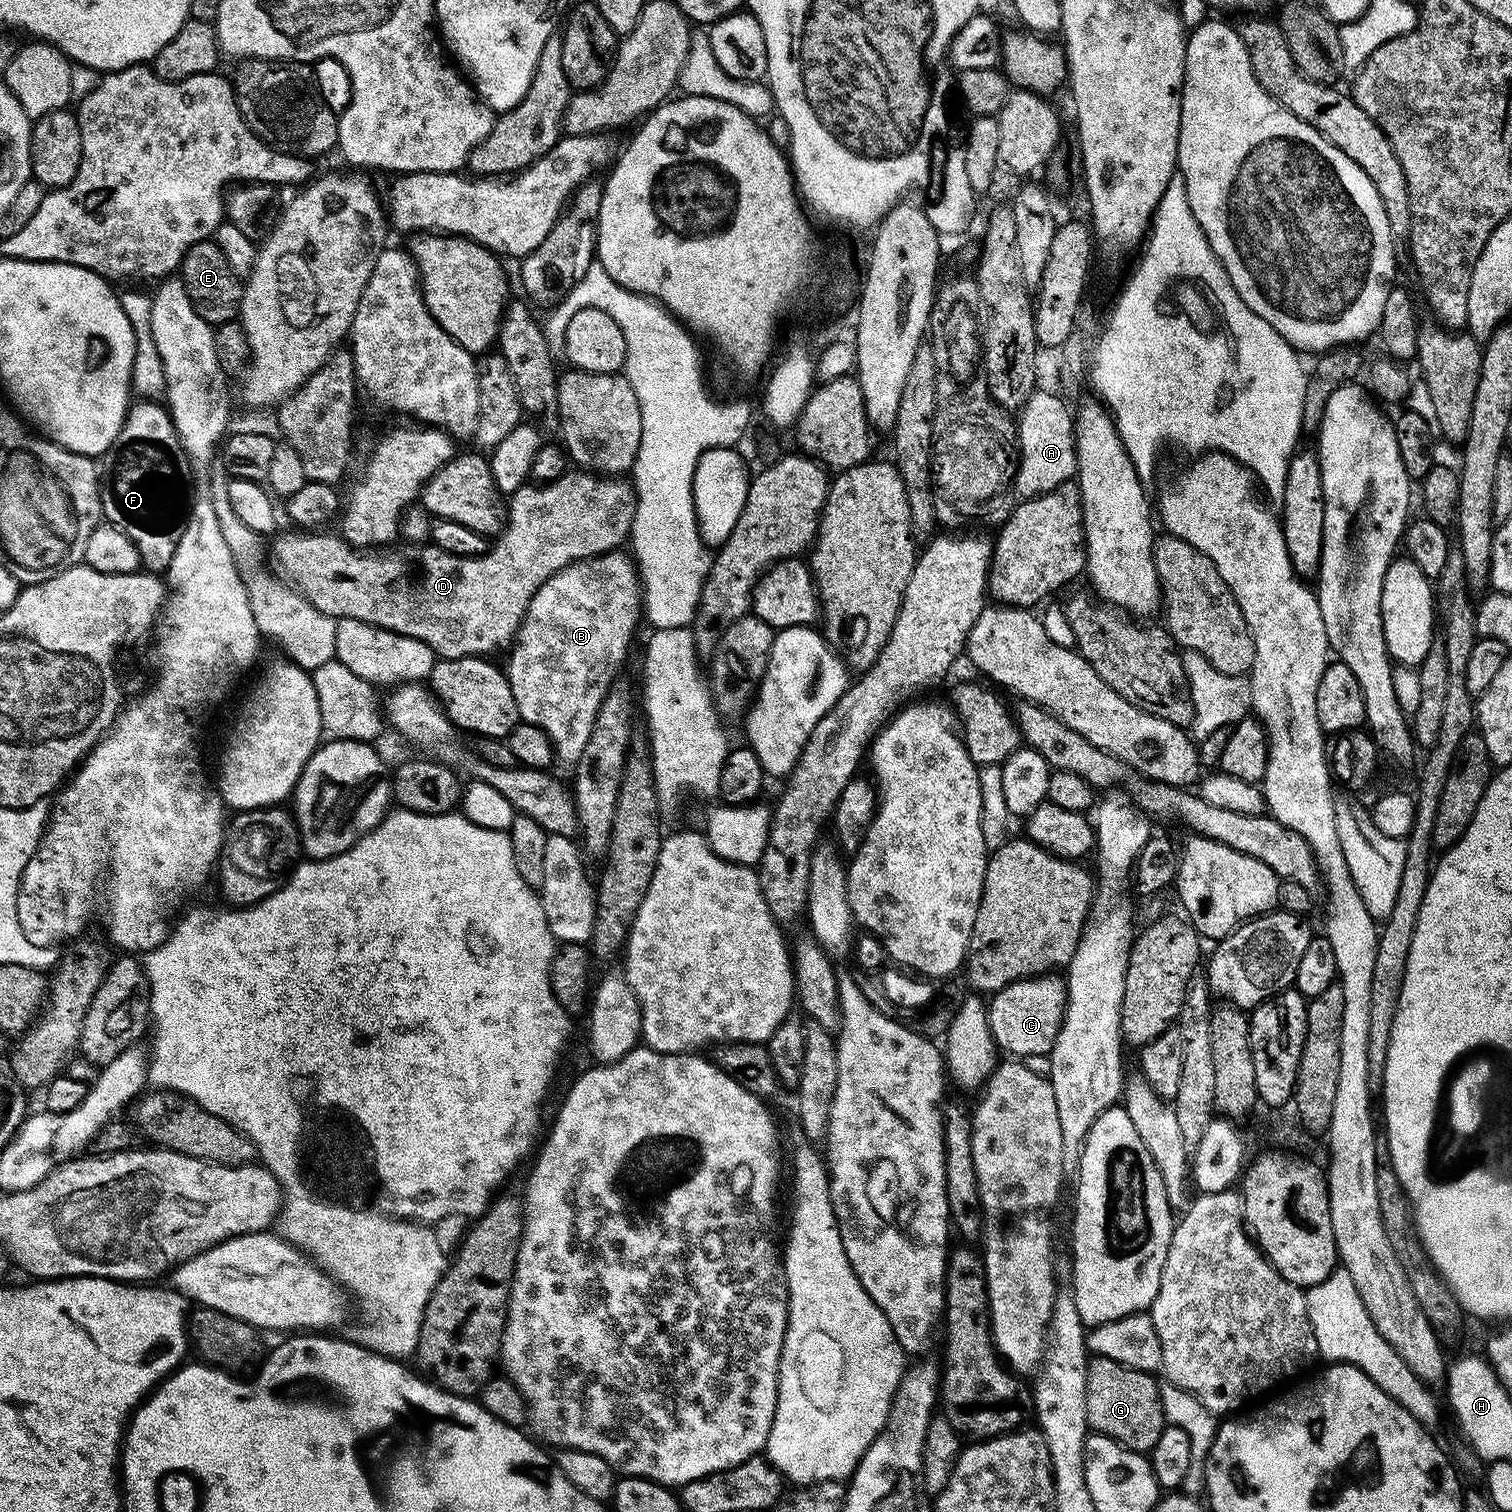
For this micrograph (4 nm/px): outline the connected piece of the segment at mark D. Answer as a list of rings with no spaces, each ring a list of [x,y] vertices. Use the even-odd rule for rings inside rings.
[[[566,470],[558,479],[548,483],[529,482],[523,484],[517,492],[511,493],[506,500],[506,523],[502,531],[495,537],[494,543],[489,547],[483,556],[455,556],[446,554],[446,550],[437,548],[435,544],[401,543],[401,548],[397,546],[389,547],[387,550],[361,550],[354,548],[344,541],[343,536],[333,534],[333,536],[320,536],[324,534],[309,534],[304,530],[291,530],[285,536],[277,535],[276,541],[270,544],[270,552],[276,555],[276,560],[280,563],[280,568],[286,575],[292,576],[291,583],[297,592],[300,592],[308,599],[314,607],[324,612],[328,616],[335,617],[336,620],[354,618],[358,622],[373,624],[379,628],[385,628],[391,632],[397,632],[410,638],[418,638],[418,642],[426,642],[430,650],[435,652],[440,658],[462,658],[463,656],[483,656],[487,657],[488,652],[496,652],[499,648],[507,649],[515,641],[516,634],[520,630],[520,624],[524,621],[524,615],[528,609],[528,604],[534,598],[534,594],[547,582],[554,574],[558,574],[566,566],[577,564],[580,560],[589,560],[595,556],[605,556],[608,552],[617,551],[621,547],[620,543],[629,539],[634,522],[634,510],[636,509],[636,490],[631,483],[624,478],[613,478],[603,474],[597,474],[587,470]]]

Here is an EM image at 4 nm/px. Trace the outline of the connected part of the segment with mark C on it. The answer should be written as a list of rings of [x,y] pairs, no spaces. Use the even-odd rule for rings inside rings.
[[[1060,974],[1028,976],[1008,984],[986,1004],[990,1034],[997,1049],[1001,1053],[1009,1052],[1012,1058],[1047,1057],[1056,1041],[1056,1033],[1060,1031],[1060,1023],[1064,1021],[1067,1002],[1068,985]]]

